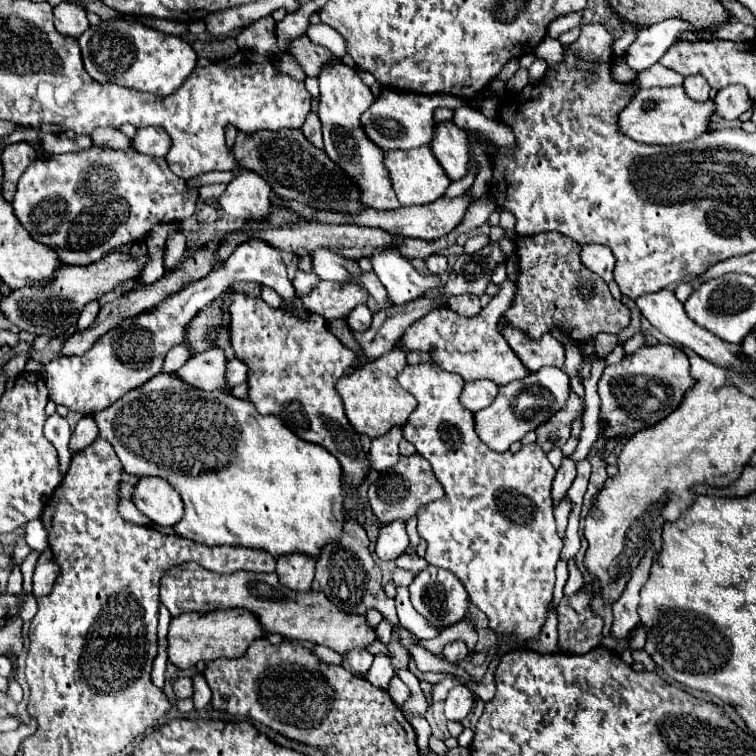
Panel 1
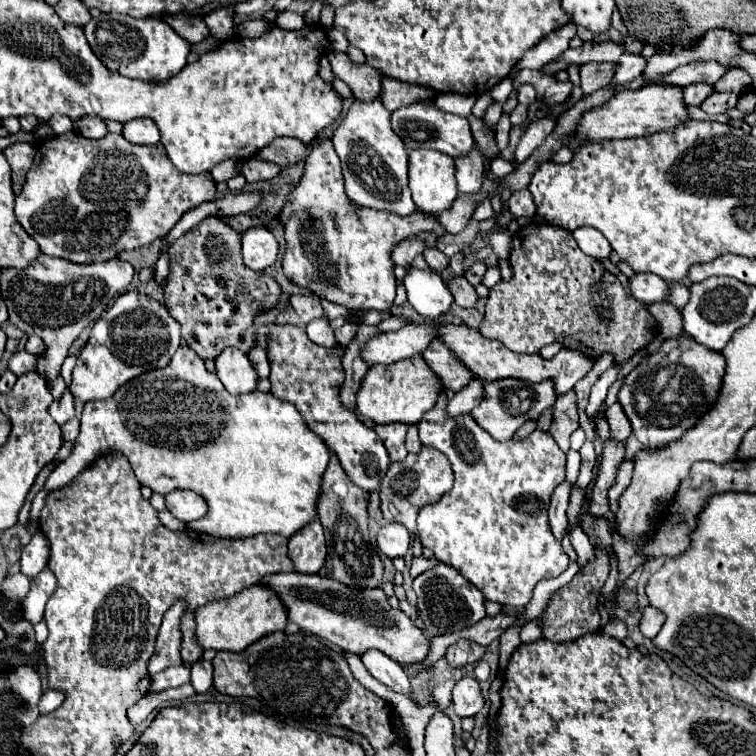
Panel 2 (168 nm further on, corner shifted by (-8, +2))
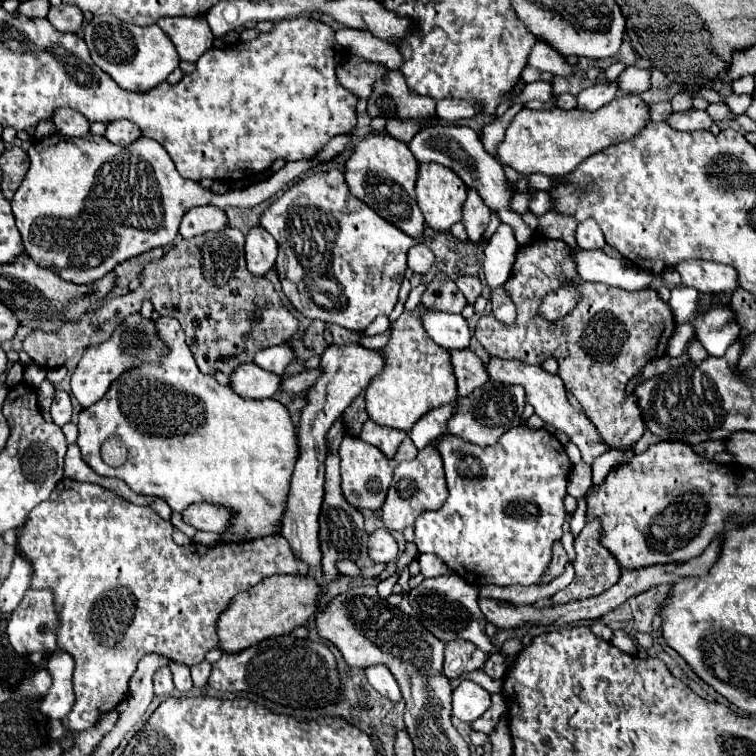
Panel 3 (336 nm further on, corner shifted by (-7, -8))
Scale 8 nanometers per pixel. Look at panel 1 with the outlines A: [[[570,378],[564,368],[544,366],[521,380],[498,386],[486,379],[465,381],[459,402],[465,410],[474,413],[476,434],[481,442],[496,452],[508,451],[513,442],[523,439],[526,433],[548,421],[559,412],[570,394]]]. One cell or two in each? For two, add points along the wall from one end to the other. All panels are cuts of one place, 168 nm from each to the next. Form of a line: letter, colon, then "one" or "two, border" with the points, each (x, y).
A: two, border (499, 386), (492, 400), (474, 413)

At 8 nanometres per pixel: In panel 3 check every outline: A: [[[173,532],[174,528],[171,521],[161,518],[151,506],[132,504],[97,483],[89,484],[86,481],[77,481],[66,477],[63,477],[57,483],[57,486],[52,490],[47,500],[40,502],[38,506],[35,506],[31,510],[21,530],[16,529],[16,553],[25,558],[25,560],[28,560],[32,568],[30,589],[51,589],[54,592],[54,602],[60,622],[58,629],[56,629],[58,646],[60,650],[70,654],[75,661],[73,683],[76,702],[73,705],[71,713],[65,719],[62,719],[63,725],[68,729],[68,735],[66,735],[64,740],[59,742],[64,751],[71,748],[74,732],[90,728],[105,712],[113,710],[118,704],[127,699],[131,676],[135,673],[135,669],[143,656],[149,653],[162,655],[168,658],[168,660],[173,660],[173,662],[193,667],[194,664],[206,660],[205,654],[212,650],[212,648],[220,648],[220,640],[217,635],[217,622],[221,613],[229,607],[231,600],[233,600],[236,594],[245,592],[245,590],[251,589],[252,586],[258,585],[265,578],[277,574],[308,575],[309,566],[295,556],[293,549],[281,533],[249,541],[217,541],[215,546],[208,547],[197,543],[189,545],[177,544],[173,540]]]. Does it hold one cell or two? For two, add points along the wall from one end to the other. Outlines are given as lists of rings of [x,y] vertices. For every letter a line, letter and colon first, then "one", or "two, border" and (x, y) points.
A: one

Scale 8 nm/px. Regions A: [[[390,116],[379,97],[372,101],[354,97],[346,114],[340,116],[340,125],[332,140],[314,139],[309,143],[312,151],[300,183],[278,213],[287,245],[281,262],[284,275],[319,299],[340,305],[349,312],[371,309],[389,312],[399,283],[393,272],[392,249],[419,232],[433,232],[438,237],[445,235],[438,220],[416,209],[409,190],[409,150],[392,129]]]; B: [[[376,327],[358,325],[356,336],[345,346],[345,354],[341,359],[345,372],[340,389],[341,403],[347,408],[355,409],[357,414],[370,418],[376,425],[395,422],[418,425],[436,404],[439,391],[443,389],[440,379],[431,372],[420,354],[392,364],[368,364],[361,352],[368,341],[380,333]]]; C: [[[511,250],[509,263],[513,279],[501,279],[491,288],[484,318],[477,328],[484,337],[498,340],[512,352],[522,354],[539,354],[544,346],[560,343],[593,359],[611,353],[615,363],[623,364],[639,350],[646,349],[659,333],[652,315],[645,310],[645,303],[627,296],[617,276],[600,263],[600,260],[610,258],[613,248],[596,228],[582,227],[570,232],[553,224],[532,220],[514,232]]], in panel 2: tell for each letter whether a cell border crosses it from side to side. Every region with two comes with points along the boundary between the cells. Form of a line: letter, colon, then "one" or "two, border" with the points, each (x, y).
A: two, border (331, 140), (340, 162), (345, 194), (352, 201), (400, 215), (417, 210)
B: two, border (371, 365), (355, 392), (355, 408)
C: two, border (573, 232), (573, 238), (577, 246), (589, 257), (594, 257), (599, 261)

